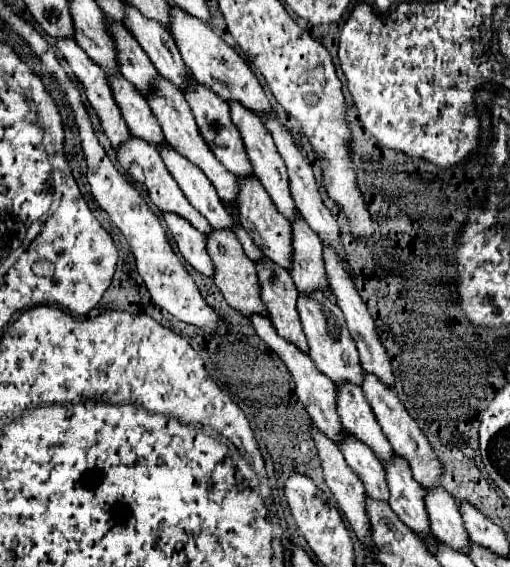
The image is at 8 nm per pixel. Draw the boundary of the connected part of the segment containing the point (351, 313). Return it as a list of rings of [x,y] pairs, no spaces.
[[[324,249],[324,263],[326,263],[326,273],[328,273],[328,281],[332,285],[332,291],[334,291],[334,297],[338,301],[338,307],[342,309],[344,317],[346,317],[346,323],[348,323],[348,329],[350,329],[350,335],[358,347],[358,353],[360,353],[360,363],[362,363],[362,369],[366,373],[372,373],[380,379],[380,383],[384,383],[386,387],[394,387],[394,373],[392,373],[392,365],[390,365],[390,359],[388,359],[388,353],[380,341],[380,335],[378,335],[378,329],[374,325],[374,319],[370,317],[368,313],[368,307],[366,303],[360,299],[348,271],[344,269],[344,265],[340,263],[340,259],[336,257],[336,253],[332,249]]]

